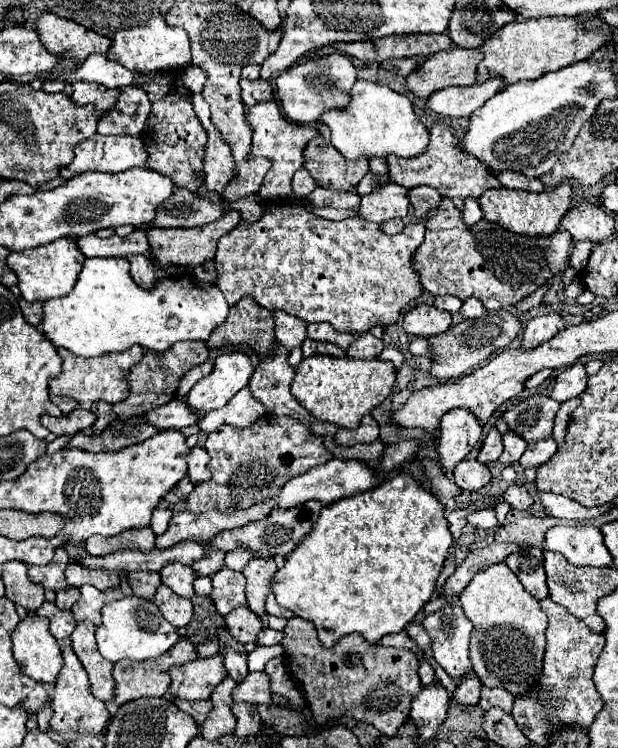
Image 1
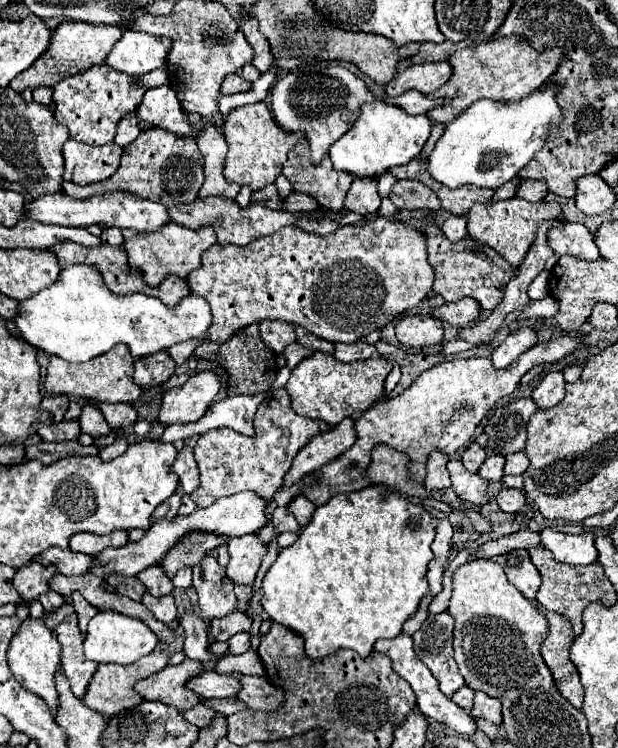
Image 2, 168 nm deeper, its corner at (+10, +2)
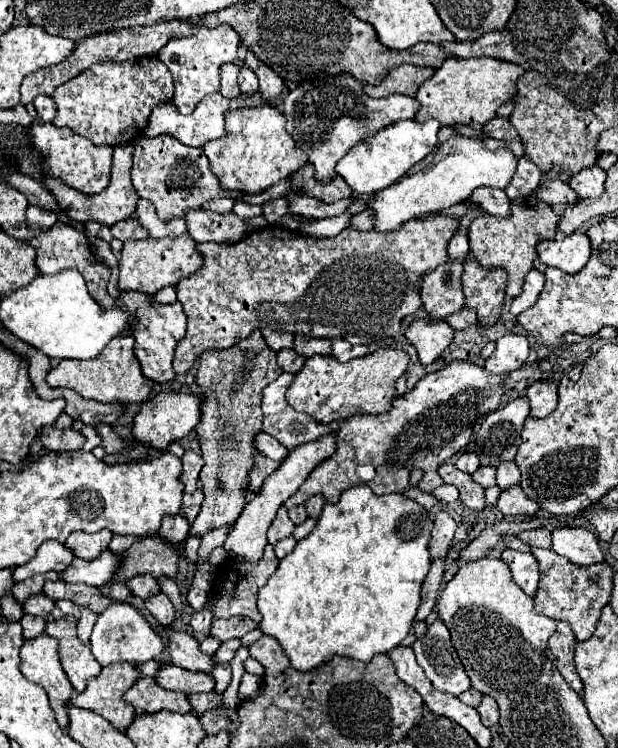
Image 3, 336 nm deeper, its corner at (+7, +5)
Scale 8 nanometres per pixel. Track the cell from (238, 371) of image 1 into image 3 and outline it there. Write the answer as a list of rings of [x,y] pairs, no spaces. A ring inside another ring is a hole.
[[[161,392],[157,394],[155,398],[147,400],[141,410],[137,412],[135,416],[135,422],[133,422],[133,438],[141,444],[141,446],[147,446],[155,452],[165,452],[167,446],[175,440],[181,440],[183,436],[187,436],[199,422],[201,418],[201,410],[199,410],[199,404],[201,404],[201,398],[199,396],[193,396],[193,394],[183,394],[183,392]]]

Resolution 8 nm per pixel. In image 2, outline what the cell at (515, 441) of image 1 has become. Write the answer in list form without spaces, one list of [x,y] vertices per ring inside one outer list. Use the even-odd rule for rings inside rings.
[[[490,453],[488,459],[480,465],[478,473],[486,479],[486,481],[500,481],[502,479],[502,469],[504,469],[504,457],[502,455],[496,455],[496,453]]]

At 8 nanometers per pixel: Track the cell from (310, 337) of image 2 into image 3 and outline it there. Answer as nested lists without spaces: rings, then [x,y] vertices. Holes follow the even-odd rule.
[[[295,336],[293,350],[305,358],[311,358],[315,354],[331,354],[331,340],[309,340],[307,336]]]

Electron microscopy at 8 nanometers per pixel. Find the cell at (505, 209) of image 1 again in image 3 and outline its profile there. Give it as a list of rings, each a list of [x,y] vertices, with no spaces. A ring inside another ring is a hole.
[[[535,196],[513,200],[513,212],[507,218],[503,216],[475,218],[467,234],[469,250],[483,268],[503,268],[507,272],[505,294],[509,298],[521,294],[525,276],[533,268],[533,262],[537,260],[537,252],[535,252],[537,242],[555,240],[555,236],[557,236],[557,216],[549,204],[545,204],[543,200],[539,202]]]

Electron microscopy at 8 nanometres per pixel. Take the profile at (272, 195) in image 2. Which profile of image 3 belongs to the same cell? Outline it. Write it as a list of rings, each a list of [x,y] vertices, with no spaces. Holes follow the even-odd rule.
[[[157,136],[153,140],[139,140],[135,144],[133,152],[133,168],[131,178],[137,194],[141,198],[147,198],[155,204],[159,220],[173,220],[173,218],[185,218],[189,210],[201,208],[211,198],[239,198],[241,192],[225,192],[209,172],[209,162],[205,160],[203,148],[191,148],[175,140],[173,136]]]

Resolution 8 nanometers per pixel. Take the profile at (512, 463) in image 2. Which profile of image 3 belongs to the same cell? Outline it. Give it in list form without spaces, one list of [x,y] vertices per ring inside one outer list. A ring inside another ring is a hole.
[[[505,462],[497,466],[497,486],[501,490],[507,490],[509,486],[519,484],[519,468],[513,462]]]

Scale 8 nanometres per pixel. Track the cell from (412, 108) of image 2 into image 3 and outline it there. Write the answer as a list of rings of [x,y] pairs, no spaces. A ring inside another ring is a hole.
[[[339,74],[329,80],[323,80],[321,84],[317,82],[303,82],[295,90],[289,92],[285,98],[285,118],[287,118],[287,132],[291,138],[297,142],[297,146],[307,154],[309,162],[315,166],[315,178],[319,182],[331,182],[337,176],[337,162],[359,142],[365,142],[369,136],[375,132],[383,130],[389,124],[401,122],[401,120],[411,120],[417,112],[419,104],[411,96],[387,96],[387,98],[369,98],[361,92],[361,82],[353,80],[349,74]]]

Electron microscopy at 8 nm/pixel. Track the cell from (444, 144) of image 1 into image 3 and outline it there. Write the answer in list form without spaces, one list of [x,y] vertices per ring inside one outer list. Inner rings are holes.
[[[479,188],[471,198],[473,198],[473,200],[479,200],[479,202],[485,200],[485,212],[487,212],[487,214],[509,216],[511,198],[509,198],[505,192],[501,192],[501,190],[493,190],[493,188],[489,188],[489,190],[491,190],[491,196],[489,196],[489,192],[483,194],[483,188]],[[501,196],[503,196],[503,198],[501,198]],[[501,202],[503,202],[503,206],[501,206]]]

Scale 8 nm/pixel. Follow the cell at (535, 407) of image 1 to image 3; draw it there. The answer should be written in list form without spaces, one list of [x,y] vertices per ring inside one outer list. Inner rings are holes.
[[[515,398],[507,402],[503,408],[487,414],[481,422],[481,428],[475,436],[475,454],[481,460],[481,466],[497,466],[501,462],[513,460],[517,454],[517,444],[521,444],[521,428],[529,416],[529,402],[527,398]]]

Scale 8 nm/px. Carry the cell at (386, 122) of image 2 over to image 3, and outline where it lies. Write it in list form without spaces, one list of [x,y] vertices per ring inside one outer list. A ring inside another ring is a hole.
[[[405,120],[401,124],[393,124],[393,128],[383,128],[381,132],[377,132],[377,136],[365,140],[365,144],[357,144],[357,148],[353,148],[353,152],[349,152],[337,164],[337,172],[345,178],[347,186],[359,196],[379,192],[395,184],[401,176],[407,174],[411,166],[421,162],[437,146],[439,128],[441,124],[437,120],[427,120],[421,124],[415,120]]]

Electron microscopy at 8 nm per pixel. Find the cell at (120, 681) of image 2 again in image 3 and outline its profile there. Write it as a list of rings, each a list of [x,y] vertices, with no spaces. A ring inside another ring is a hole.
[[[111,664],[101,670],[97,678],[91,678],[87,690],[71,696],[71,704],[103,716],[113,728],[125,732],[135,714],[123,700],[123,692],[129,690],[139,678],[135,664]]]

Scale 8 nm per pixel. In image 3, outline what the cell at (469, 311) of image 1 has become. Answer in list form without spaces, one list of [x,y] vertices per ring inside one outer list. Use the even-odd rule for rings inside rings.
[[[461,308],[461,310],[455,312],[453,316],[449,316],[447,322],[449,322],[455,330],[465,330],[467,326],[471,326],[471,324],[477,322],[477,316],[475,316],[475,312],[469,310],[469,308]]]

